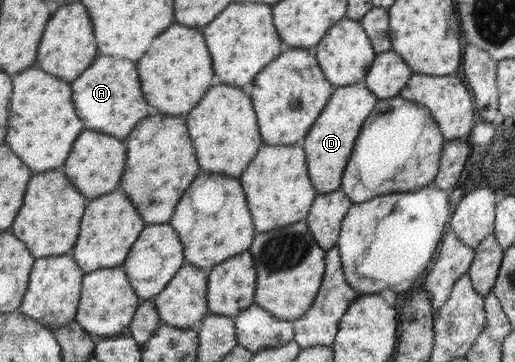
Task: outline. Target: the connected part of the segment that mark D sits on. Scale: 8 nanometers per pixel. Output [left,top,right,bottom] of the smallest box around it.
[302,85,379,194]

